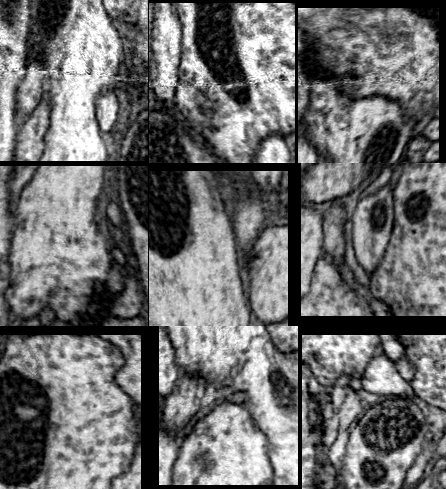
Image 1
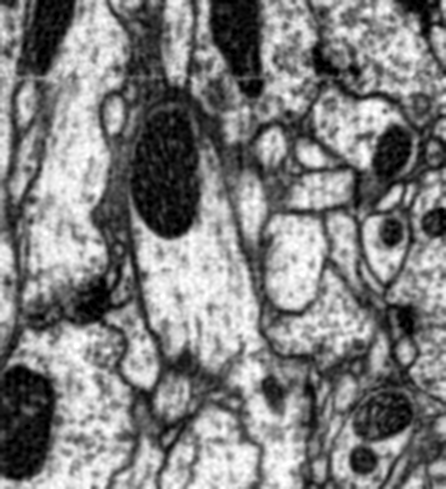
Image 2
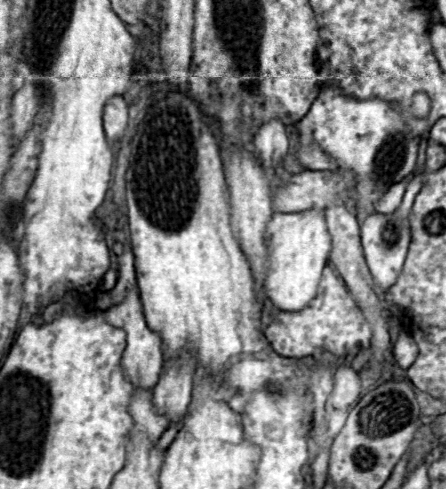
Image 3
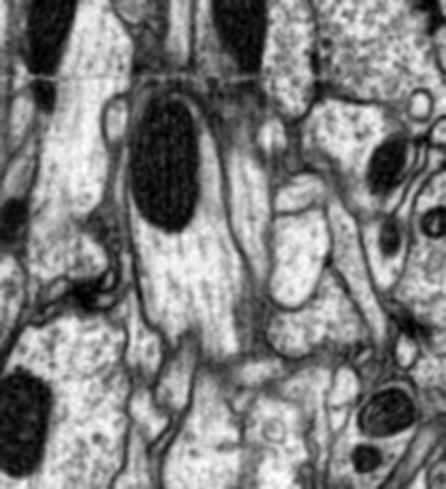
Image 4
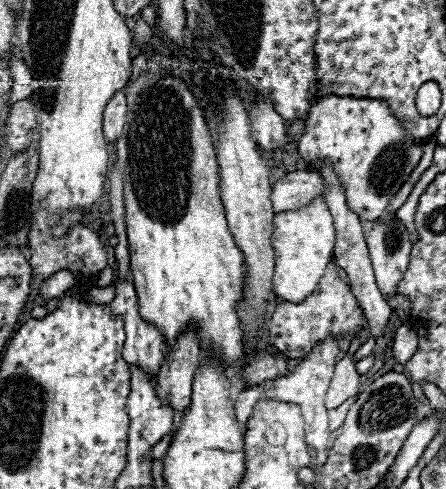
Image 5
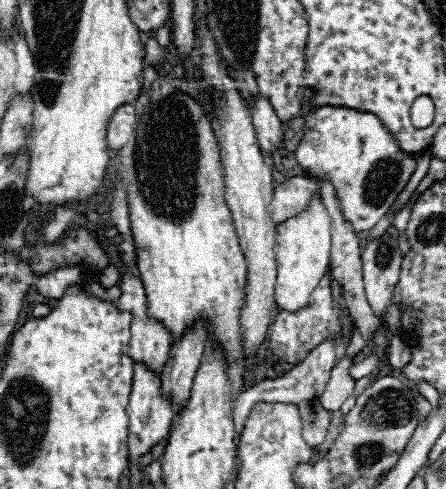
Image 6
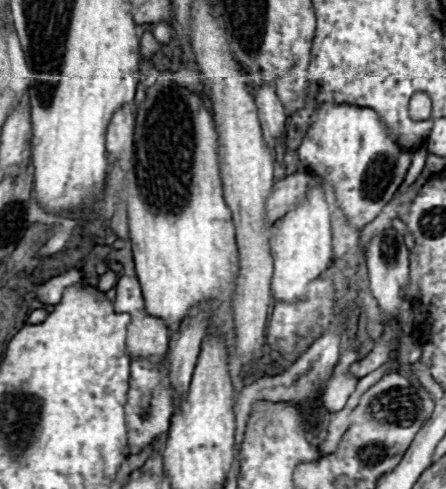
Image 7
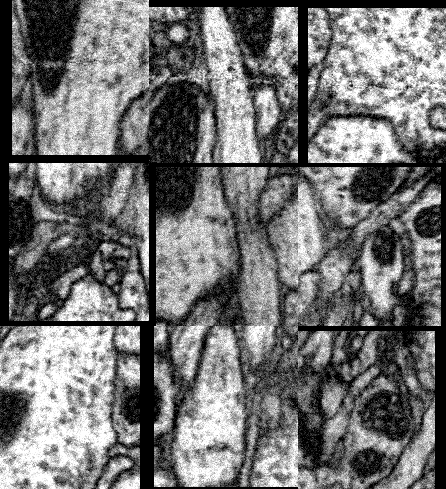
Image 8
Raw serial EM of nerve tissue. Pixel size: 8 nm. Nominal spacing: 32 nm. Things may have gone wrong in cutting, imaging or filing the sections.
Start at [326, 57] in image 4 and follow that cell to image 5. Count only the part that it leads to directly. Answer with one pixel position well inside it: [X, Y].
[385, 32]

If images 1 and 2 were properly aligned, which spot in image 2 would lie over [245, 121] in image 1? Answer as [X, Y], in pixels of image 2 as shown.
[251, 114]

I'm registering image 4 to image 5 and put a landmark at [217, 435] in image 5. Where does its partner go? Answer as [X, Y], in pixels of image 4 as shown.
[214, 432]

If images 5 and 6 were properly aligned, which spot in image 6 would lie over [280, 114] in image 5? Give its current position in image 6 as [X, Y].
[277, 119]

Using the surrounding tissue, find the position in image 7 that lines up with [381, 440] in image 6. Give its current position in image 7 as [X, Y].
[383, 442]

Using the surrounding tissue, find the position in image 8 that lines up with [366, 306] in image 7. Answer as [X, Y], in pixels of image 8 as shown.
[360, 300]

